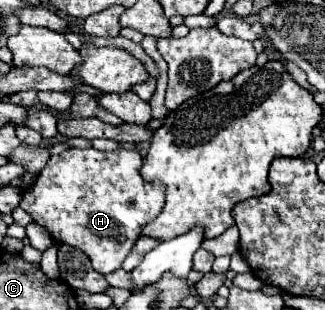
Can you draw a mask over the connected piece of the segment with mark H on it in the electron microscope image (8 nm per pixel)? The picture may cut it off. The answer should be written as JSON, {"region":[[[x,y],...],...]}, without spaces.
{"region":[[[69,149],[61,155],[53,155],[39,177],[23,191],[21,209],[25,209],[35,223],[45,227],[57,243],[67,243],[81,249],[93,263],[93,269],[107,275],[121,267],[141,229],[153,221],[165,205],[165,187],[161,183],[149,183],[141,179],[143,157],[135,149],[97,151],[97,149]]]}

